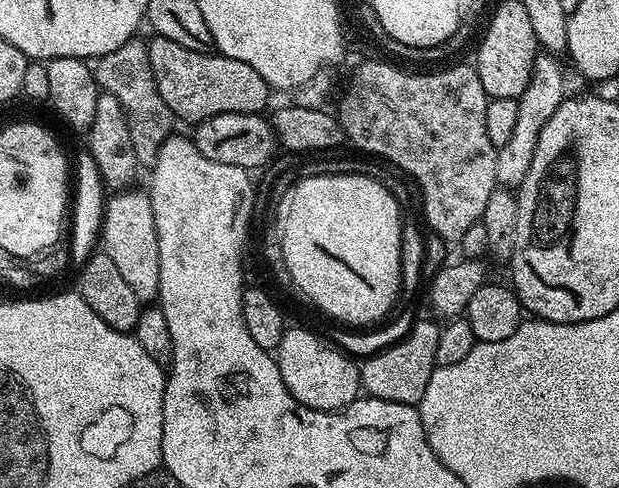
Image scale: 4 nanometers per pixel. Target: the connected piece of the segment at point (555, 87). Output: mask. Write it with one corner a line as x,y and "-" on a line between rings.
542,52
533,61
531,79
523,95
517,98
519,116
511,139
507,139
507,143
497,149
495,175
498,186
520,187
523,179
527,179
527,171
531,171
531,159
535,159
535,147
539,147
539,131
547,127
547,119
551,119
551,115
555,115
555,111
559,111
559,107
567,100
565,75
557,61
560,60
554,54
546,52

